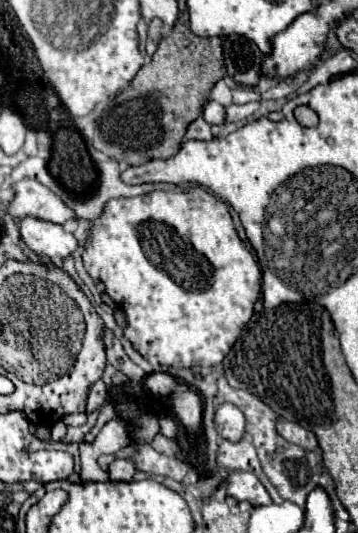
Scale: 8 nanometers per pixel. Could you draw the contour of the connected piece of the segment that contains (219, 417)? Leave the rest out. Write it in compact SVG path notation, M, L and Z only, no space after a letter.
M220 404L214 414L214 426L218 436L236 442L244 434L244 414L234 404Z

